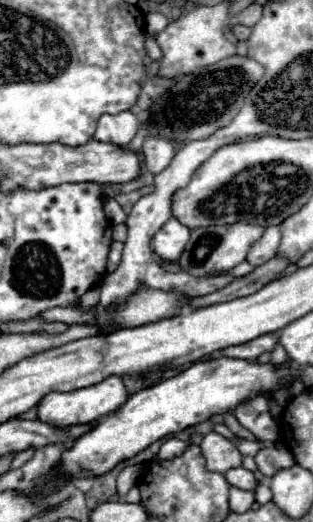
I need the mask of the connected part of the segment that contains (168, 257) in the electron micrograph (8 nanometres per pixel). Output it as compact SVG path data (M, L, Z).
M170 218L152 238L152 250L164 260L164 262L178 262L180 254L184 252L184 246L188 244L190 230L182 226L176 218Z

